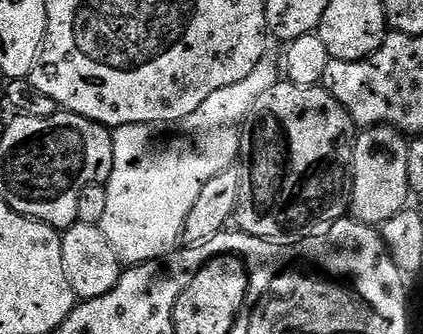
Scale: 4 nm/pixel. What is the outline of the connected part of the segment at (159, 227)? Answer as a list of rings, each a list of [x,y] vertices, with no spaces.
[[[268,51],[258,67],[254,67],[254,71],[246,75],[246,79],[234,83],[234,87],[222,87],[222,91],[214,91],[214,95],[210,95],[206,103],[202,103],[202,107],[194,111],[194,115],[179,122],[180,137],[159,141],[152,134],[155,132],[150,125],[123,125],[113,132],[114,167],[106,182],[106,215],[102,215],[99,227],[125,266],[156,261],[181,244],[186,215],[190,215],[194,203],[198,203],[198,191],[202,191],[202,187],[210,179],[214,179],[214,175],[224,169],[233,168],[234,162],[240,156],[240,126],[244,124],[250,107],[254,107],[258,95],[263,95],[270,87],[274,87],[281,77],[282,69],[278,64],[277,54],[275,57],[272,51]]]

